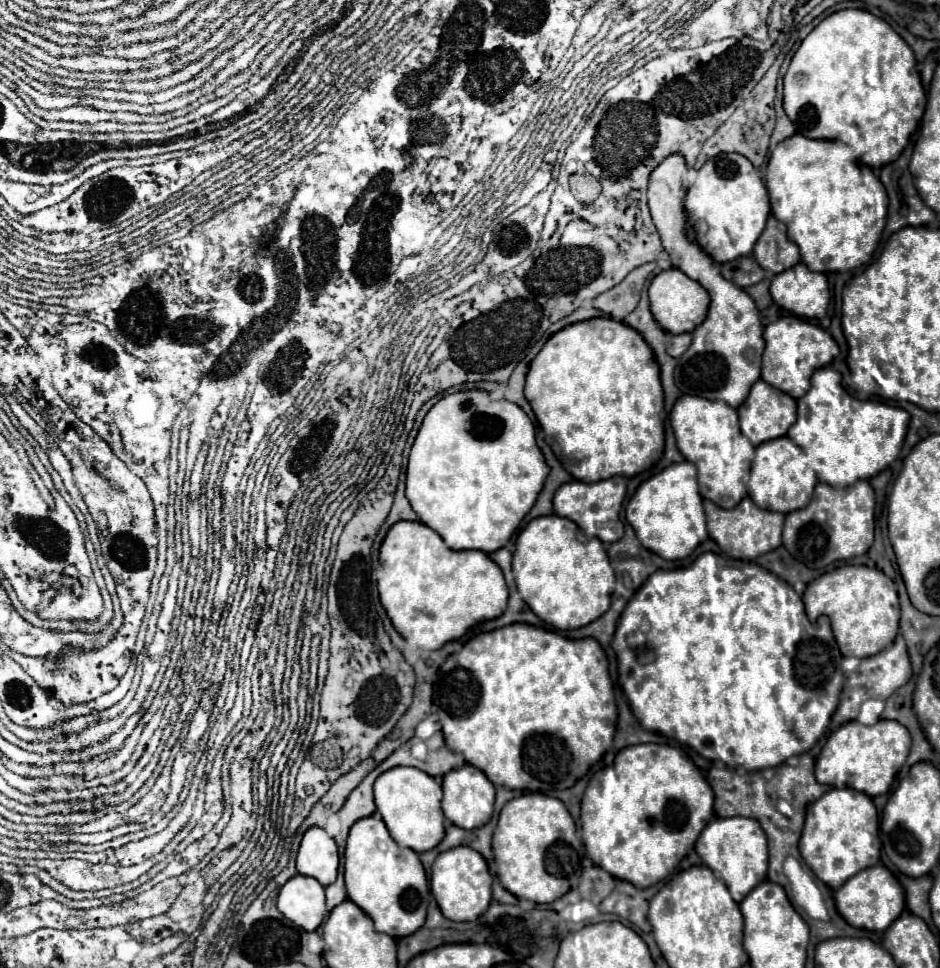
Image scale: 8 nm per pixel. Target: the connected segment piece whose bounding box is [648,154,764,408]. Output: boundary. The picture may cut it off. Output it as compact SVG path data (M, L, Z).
M670 154L652 170L648 180L648 206L660 232L662 246L672 258L672 266L700 282L700 286L708 290L712 298L708 318L692 332L694 340L690 348L678 358L674 382L682 394L720 400L730 408L738 408L746 400L750 386L760 378L760 358L764 352L762 324L754 300L734 282L726 280L720 274L720 266L684 236L684 198L690 188L688 174L694 172L690 166L686 166L682 154Z

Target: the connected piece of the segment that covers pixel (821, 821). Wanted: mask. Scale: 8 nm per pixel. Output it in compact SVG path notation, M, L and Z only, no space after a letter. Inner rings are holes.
M852 788L828 790L808 806L798 848L808 868L832 890L840 888L856 872L876 866L882 844L878 834L878 812L870 796Z

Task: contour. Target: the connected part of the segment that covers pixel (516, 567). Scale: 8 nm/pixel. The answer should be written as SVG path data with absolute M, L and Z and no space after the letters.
M556 514L534 518L518 534L512 570L522 600L540 620L558 630L582 628L610 608L614 572L606 550L598 538L586 538L568 518Z

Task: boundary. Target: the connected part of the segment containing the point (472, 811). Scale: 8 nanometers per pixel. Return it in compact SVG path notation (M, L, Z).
M464 764L462 768L452 770L450 774L444 776L442 788L444 788L444 800L442 800L444 816L452 824L456 824L458 828L476 830L476 828L482 828L492 818L492 812L494 812L494 784L478 768L474 768L470 764Z

